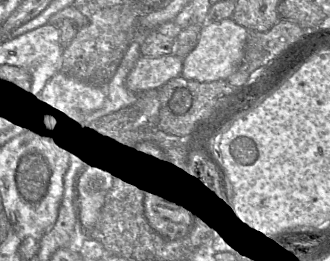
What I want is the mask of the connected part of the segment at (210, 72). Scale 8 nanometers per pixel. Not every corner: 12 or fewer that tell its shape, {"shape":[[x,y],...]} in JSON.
{"shape":[[232,18],[206,22],[181,76],[227,80],[248,33]]}

